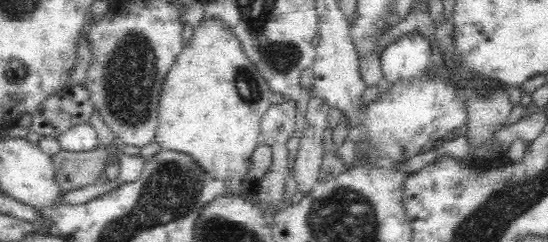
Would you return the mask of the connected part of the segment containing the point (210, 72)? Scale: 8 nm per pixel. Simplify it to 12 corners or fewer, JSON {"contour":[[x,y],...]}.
{"contour":[[202,17],[164,77],[155,135],[246,188],[273,95]]}

